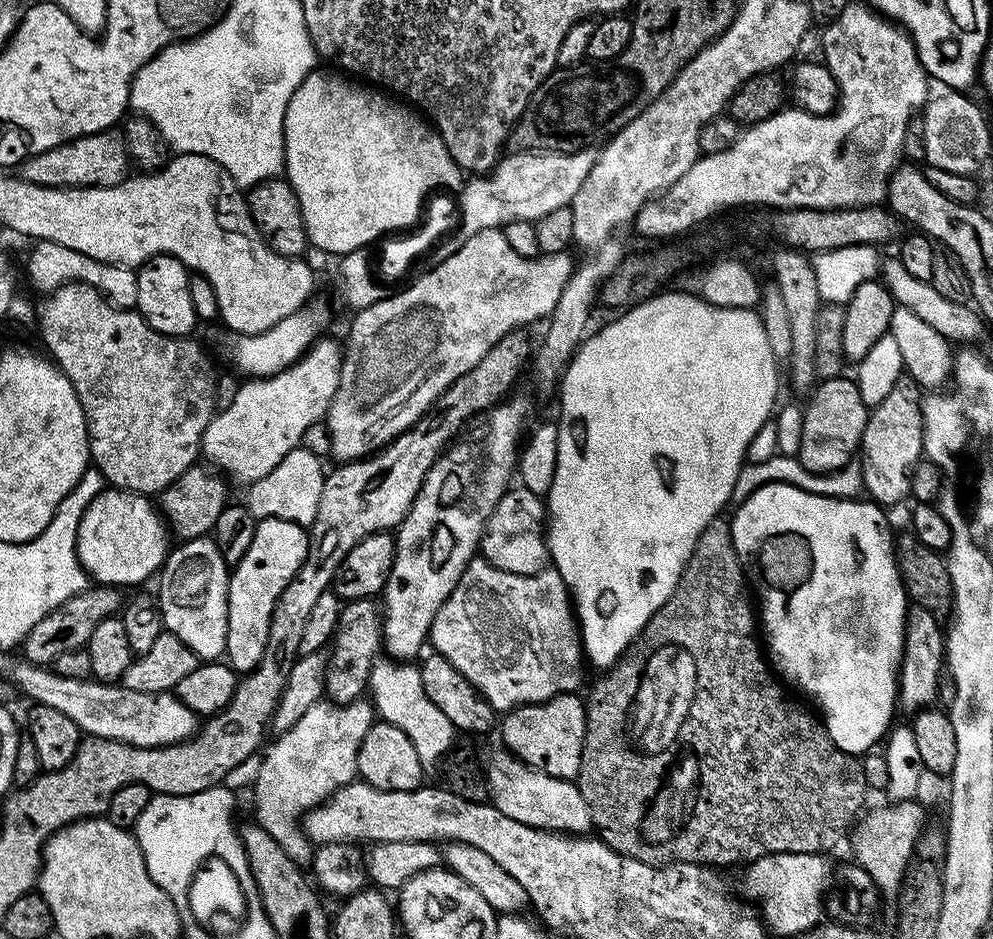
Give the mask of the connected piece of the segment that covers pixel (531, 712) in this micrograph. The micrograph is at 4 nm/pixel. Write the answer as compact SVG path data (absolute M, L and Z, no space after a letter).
M567 692L541 704L523 704L503 713L498 733L504 739L503 747L513 757L554 778L575 781L582 766L582 746L586 734L586 704L579 695Z

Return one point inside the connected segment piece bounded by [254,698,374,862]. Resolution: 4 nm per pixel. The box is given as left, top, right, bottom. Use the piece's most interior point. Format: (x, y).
(305, 765)

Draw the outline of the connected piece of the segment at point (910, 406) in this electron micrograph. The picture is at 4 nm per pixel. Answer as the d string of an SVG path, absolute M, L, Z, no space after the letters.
M901 374L898 382L894 382L894 390L869 411L858 451L864 492L875 503L900 504L913 495L912 473L924 456L924 401L920 385L915 384L911 376Z

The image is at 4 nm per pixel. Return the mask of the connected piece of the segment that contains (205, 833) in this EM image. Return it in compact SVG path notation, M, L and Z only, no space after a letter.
M217 786L189 796L153 795L152 801L142 810L134 835L146 862L150 878L166 894L174 894L176 908L184 910L184 904L192 908L190 898L194 889L190 882L198 882L200 867L216 855L228 867L228 878L232 890L239 893L244 888L244 872L250 870L244 847L238 837L237 825L232 825L232 807L236 800L228 786Z

